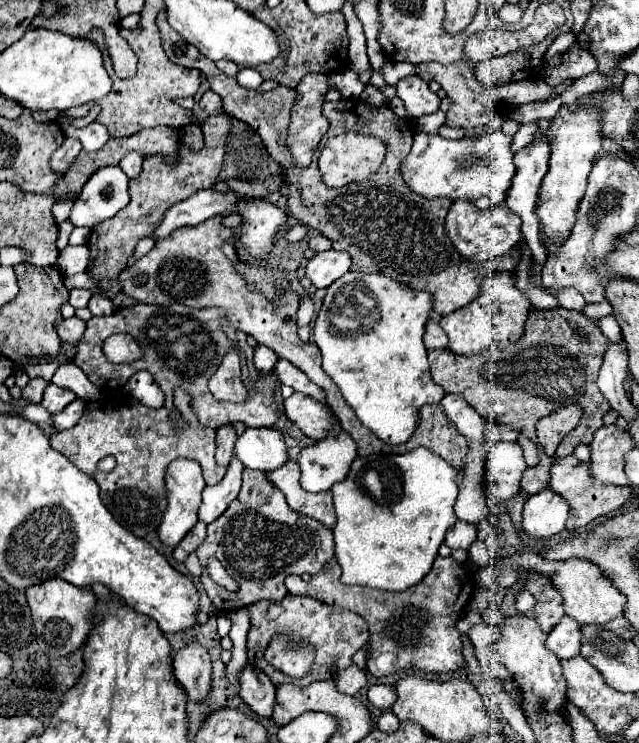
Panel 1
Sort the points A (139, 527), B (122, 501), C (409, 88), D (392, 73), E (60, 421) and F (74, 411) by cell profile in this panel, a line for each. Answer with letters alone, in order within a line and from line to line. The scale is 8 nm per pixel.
A B
C
D
E F

